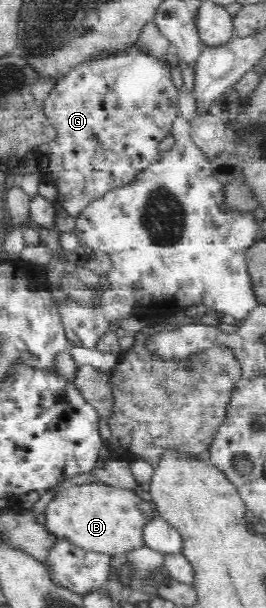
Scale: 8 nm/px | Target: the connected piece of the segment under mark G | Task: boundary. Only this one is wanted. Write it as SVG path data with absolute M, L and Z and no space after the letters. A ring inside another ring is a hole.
M134 48L110 58L81 62L69 69L46 97L45 116L56 129L56 136L35 152L36 168L44 184L54 184L58 189L55 202L62 203L74 218L93 200L116 186L128 184L140 170L148 168L161 157L158 144L171 134L173 123L181 115L178 92L171 73L164 61Z

